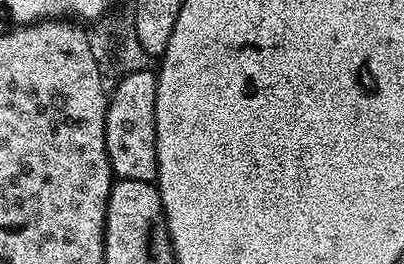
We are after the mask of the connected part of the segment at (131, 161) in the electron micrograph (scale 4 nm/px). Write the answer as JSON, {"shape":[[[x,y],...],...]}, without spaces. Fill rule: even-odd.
{"shape":[[[153,70],[127,71],[108,95],[106,105],[106,124],[104,137],[106,138],[106,152],[110,162],[110,170],[118,179],[132,181],[148,181],[154,183],[158,177],[158,158],[156,157],[156,89],[158,77]]]}

